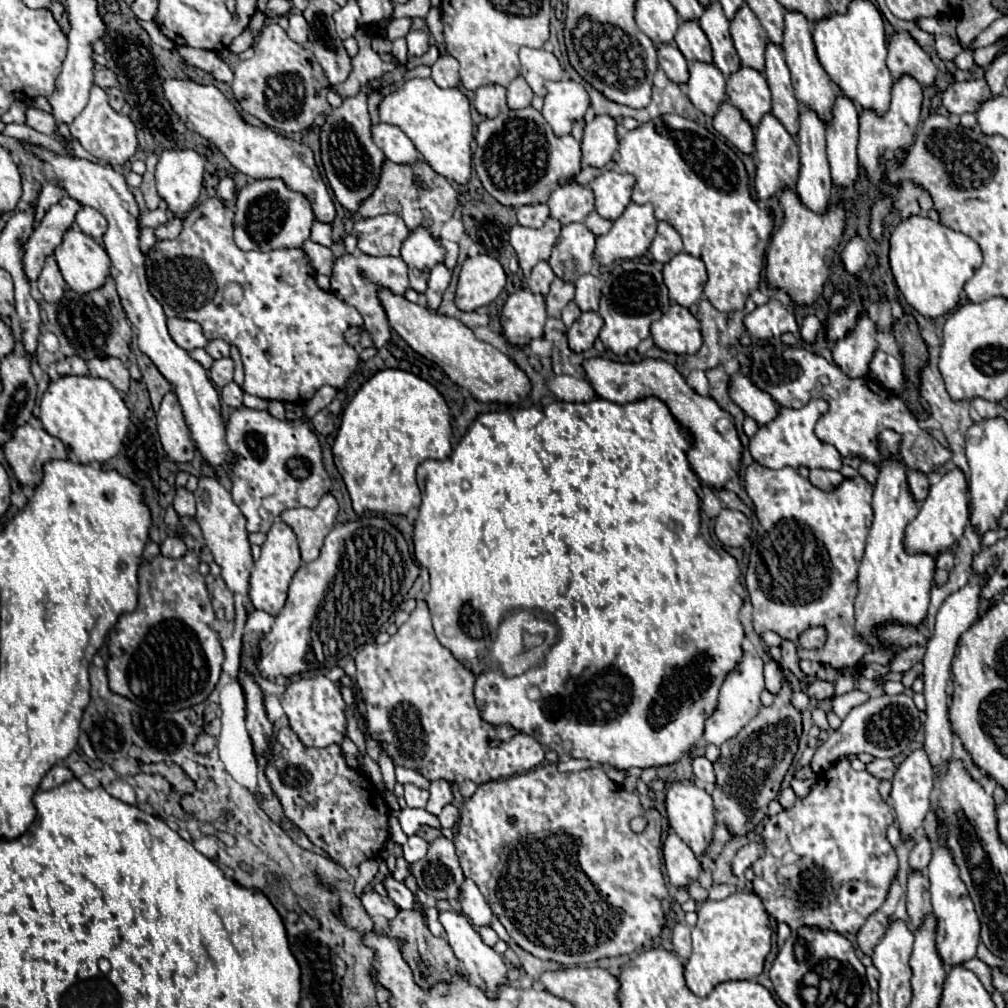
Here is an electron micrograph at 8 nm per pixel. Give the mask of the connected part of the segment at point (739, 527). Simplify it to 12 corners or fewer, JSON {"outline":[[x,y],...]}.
{"outline":[[724,508],[714,532],[724,546],[742,546],[752,530],[742,512]]}

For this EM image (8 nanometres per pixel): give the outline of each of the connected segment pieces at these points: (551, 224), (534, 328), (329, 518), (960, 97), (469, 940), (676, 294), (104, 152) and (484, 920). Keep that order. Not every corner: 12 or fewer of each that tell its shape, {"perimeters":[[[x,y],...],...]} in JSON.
{"perimeters":[[[548,218],[538,230],[516,224],[510,244],[524,278],[550,258],[560,236],[558,220]],[[522,288],[500,312],[502,334],[522,348],[544,334],[544,296]],[[324,494],[316,508],[292,508],[302,562],[318,558],[336,522],[338,502]],[[986,80],[954,82],[942,94],[950,114],[976,114],[992,92]],[[466,916],[440,922],[470,984],[496,1000],[508,968]],[[680,252],[664,266],[672,302],[692,308],[706,266]],[[92,86],[70,134],[110,166],[136,152],[134,122]],[[466,878],[460,892],[462,912],[474,926],[490,926],[488,908],[478,886]]]}

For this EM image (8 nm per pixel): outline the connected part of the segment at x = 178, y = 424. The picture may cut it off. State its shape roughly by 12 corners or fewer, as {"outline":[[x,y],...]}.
{"outline":[[174,390],[156,420],[166,454],[190,462],[196,444]]}

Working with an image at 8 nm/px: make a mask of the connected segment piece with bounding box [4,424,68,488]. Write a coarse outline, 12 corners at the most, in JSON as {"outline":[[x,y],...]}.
{"outline":[[24,424],[4,444],[22,486],[42,480],[42,464],[68,460],[66,446]]}

